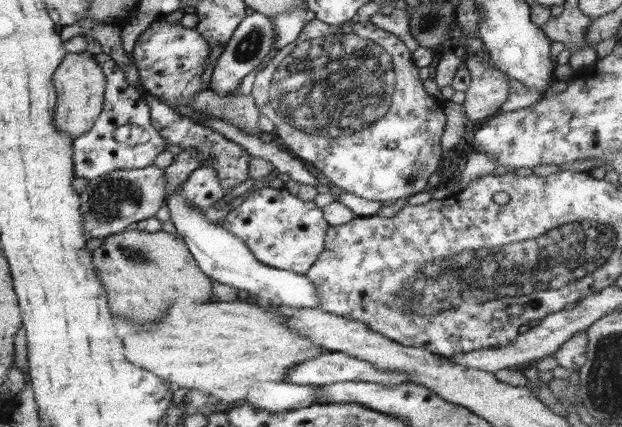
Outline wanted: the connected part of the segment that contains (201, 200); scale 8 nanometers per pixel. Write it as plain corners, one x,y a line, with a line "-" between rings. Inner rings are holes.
200,165
189,177
182,182
183,197
191,207
206,210
225,195
225,191
219,183
217,169
213,165

